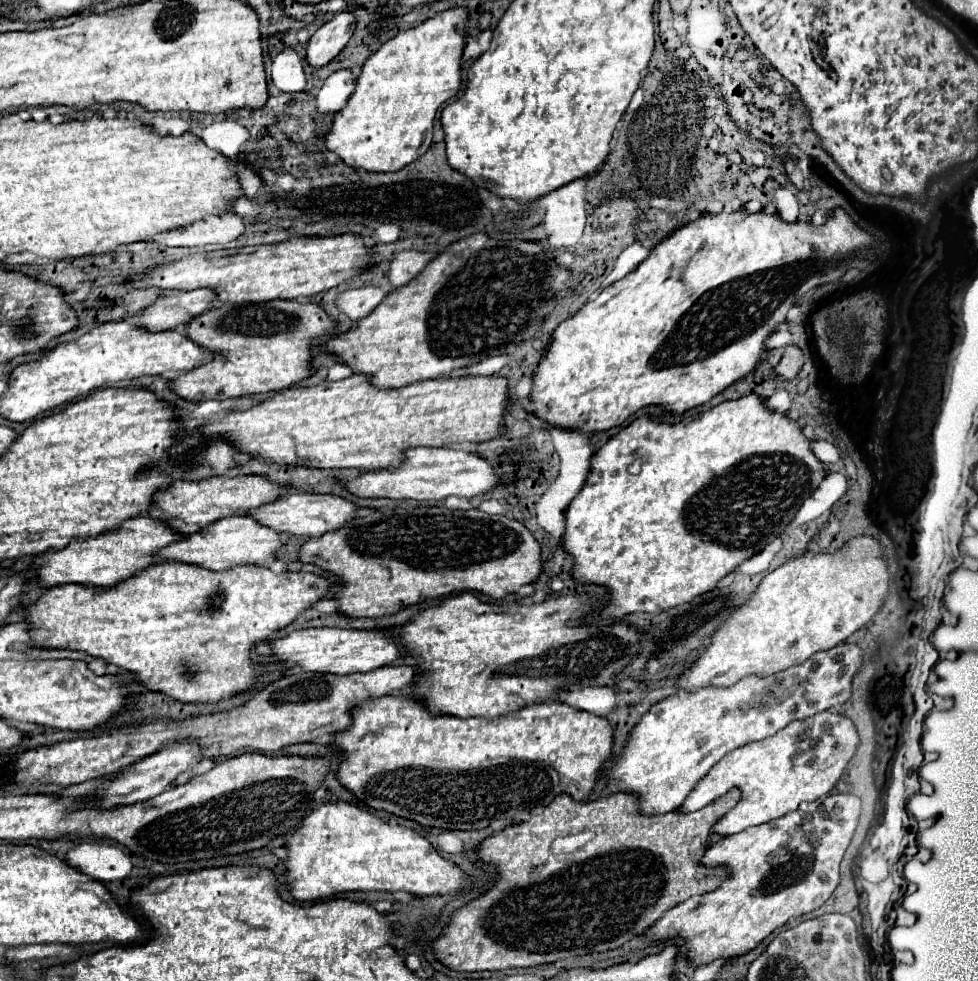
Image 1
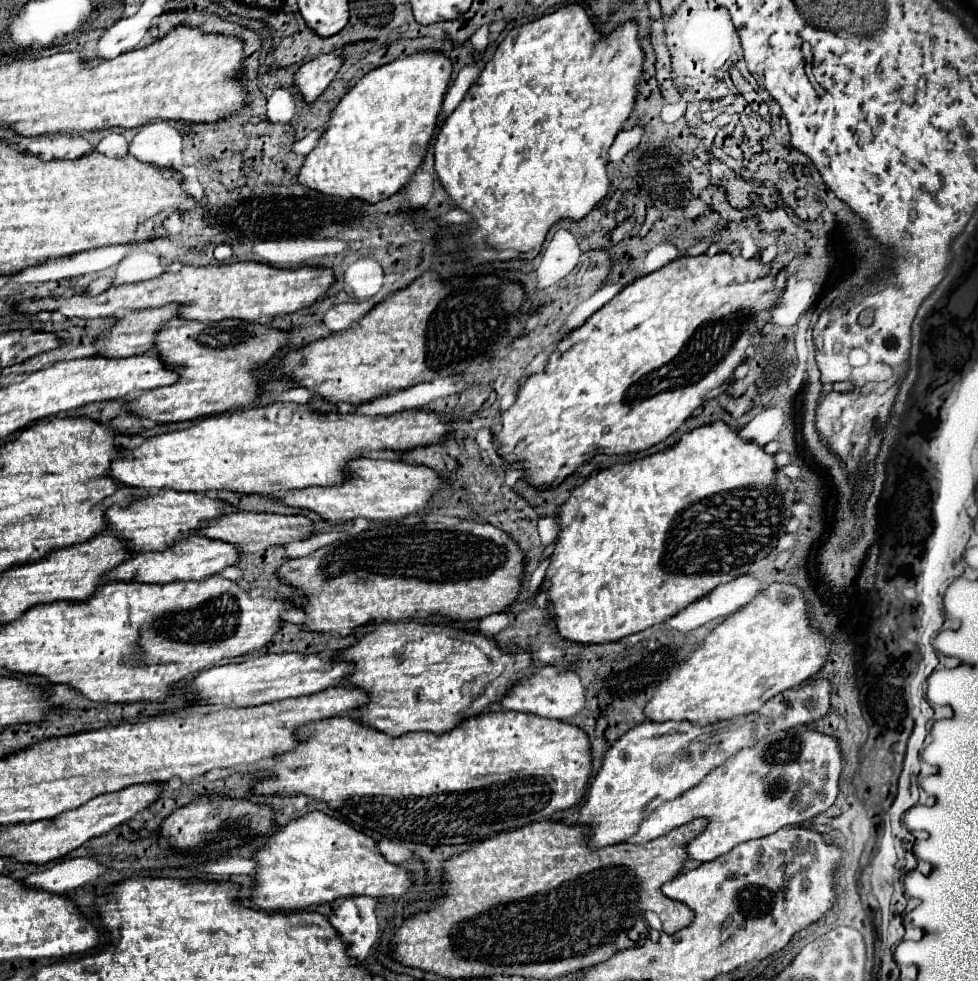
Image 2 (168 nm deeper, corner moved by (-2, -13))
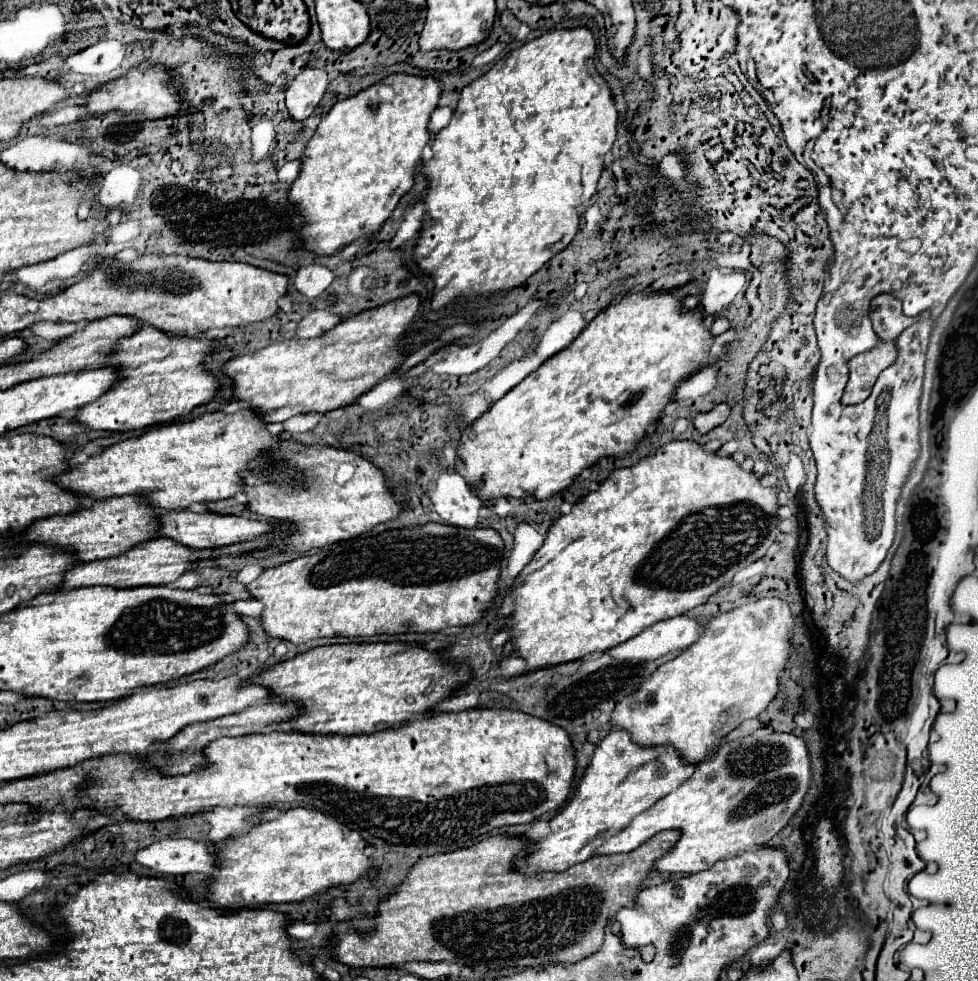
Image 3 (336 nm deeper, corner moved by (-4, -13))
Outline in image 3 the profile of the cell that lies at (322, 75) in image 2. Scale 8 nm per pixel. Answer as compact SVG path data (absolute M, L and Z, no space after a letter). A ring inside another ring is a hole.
M304 69L286 89L286 109L294 121L308 119L328 87L328 75L318 69Z

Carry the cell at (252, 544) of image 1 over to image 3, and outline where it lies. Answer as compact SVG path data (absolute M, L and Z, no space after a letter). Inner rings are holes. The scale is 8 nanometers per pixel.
M166 537L152 539L152 543L144 543L144 547L132 547L128 555L116 555L112 559L100 559L100 561L90 561L90 563L76 563L76 567L64 573L62 589L78 589L78 587L94 587L94 585L108 585L116 589L168 585L190 569L192 565L188 561L190 555L192 555L192 549L176 541L172 543L172 539L166 539Z

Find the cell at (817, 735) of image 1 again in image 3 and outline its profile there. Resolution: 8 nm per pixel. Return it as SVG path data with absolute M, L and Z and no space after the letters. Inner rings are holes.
M764 727L748 737L734 739L730 743L722 743L716 757L700 763L694 775L684 781L676 791L668 793L648 811L640 813L628 827L624 827L618 835L608 837L594 855L608 855L608 853L622 853L640 847L658 831L678 829L680 841L654 863L656 873L698 873L710 869L716 861L726 857L742 855L748 849L766 845L798 811L802 799L808 791L810 783L810 757L804 741L790 733L774 733L770 727Z

